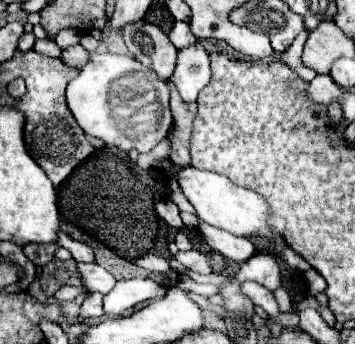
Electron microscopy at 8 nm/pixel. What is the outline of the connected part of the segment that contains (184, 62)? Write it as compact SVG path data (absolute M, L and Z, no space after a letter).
M200 42L178 50L176 68L170 80L186 102L196 100L198 92L210 82L210 58Z

